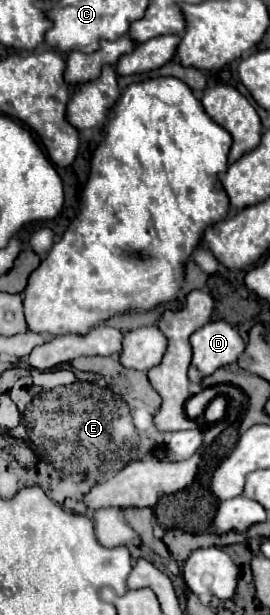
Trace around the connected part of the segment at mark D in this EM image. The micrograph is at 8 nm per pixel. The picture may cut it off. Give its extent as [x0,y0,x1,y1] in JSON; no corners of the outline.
[188,321,244,385]

